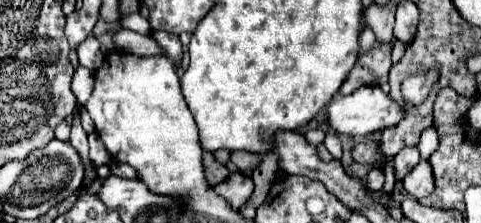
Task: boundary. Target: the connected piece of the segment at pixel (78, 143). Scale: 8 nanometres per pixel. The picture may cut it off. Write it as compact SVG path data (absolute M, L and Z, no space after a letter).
M74 111L74 125L72 125L72 133L70 133L70 145L80 153L80 159L82 159L82 165L84 169L90 169L92 167L92 161L88 157L88 139L86 139L86 133L84 129L80 127L80 117L78 117L78 111Z

